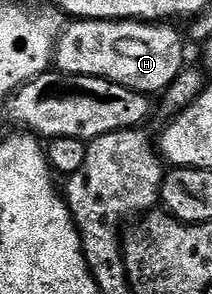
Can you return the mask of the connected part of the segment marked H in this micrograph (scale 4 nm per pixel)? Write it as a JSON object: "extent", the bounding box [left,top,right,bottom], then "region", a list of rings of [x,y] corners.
{"extent":[54,19,185,95],"region":[[[76,19],[56,42],[54,65],[61,73],[101,77],[139,93],[160,95],[185,68],[184,41],[172,23],[150,21],[86,21]]]}

